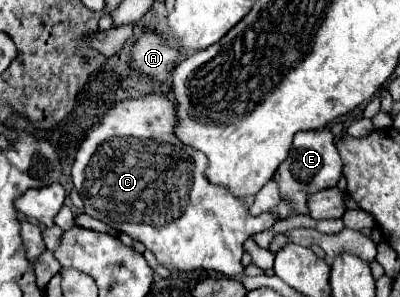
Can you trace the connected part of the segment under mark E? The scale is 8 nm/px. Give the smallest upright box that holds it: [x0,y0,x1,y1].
[272,129,342,215]

